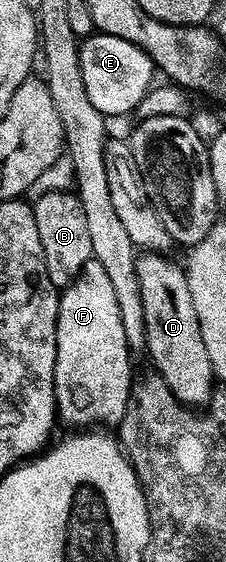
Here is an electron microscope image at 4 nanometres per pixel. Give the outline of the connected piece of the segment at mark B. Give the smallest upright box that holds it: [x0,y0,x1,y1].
[31,189,93,287]

